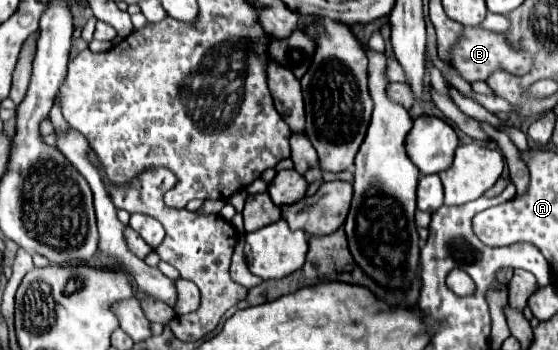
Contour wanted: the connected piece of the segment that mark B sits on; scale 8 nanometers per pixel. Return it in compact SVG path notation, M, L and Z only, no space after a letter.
M465 27L461 41L453 49L453 67L471 83L475 79L485 81L495 69L505 69L513 75L525 75L531 69L531 57L525 51L515 51L507 45L503 35L489 33L477 27Z

